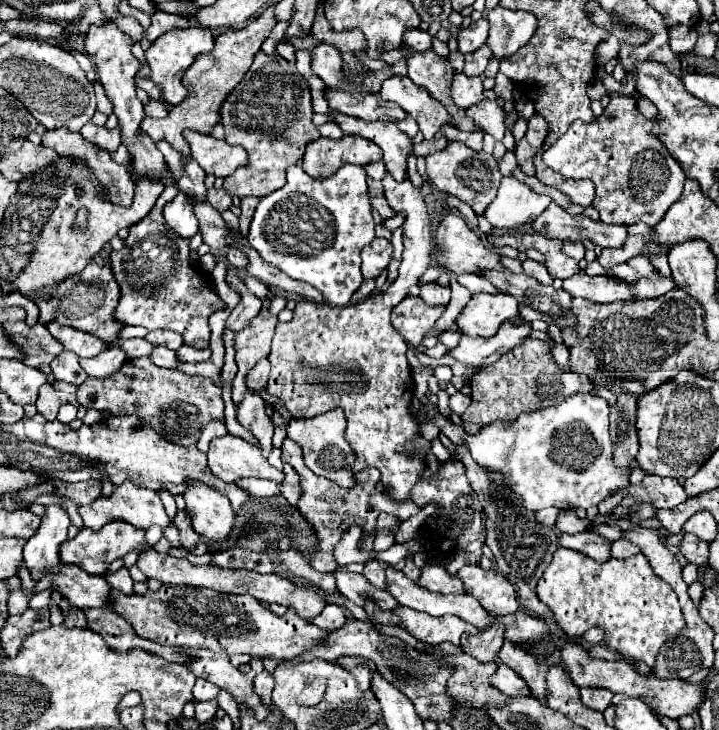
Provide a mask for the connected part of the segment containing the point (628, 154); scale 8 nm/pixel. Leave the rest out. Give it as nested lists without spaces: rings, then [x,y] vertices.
[[[611,95],[611,102],[605,108],[603,116],[599,116],[595,122],[573,122],[569,130],[551,146],[543,152],[543,162],[545,166],[553,168],[555,172],[571,178],[589,178],[593,180],[597,194],[593,200],[593,208],[599,212],[601,222],[605,224],[635,224],[643,222],[647,226],[655,226],[661,222],[665,210],[677,198],[681,196],[683,184],[685,184],[685,174],[677,160],[661,146],[661,140],[651,134],[653,122],[647,120],[639,110],[637,104],[631,96]]]

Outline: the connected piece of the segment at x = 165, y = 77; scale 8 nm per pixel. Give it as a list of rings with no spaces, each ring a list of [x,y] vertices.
[[[189,26],[189,28],[177,28],[177,30],[169,30],[167,34],[159,36],[151,46],[149,50],[145,52],[147,56],[147,62],[149,62],[149,68],[151,68],[151,80],[161,86],[161,94],[163,94],[163,100],[169,102],[171,106],[179,104],[185,96],[187,96],[187,88],[183,86],[183,74],[185,70],[195,62],[195,58],[203,52],[211,52],[213,50],[213,32],[211,30],[205,30],[201,26]]]

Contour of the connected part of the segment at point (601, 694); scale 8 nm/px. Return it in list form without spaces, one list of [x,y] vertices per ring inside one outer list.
[[[581,688],[579,692],[581,692],[581,702],[599,712],[603,712],[613,698],[613,692],[601,690],[601,688]]]

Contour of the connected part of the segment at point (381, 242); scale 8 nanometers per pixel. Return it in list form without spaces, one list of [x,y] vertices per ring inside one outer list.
[[[375,238],[361,250],[361,272],[363,278],[376,279],[389,264],[392,256],[392,246],[385,238]]]

